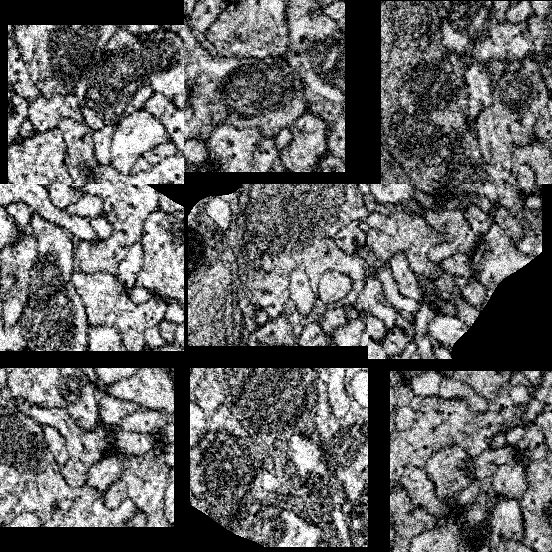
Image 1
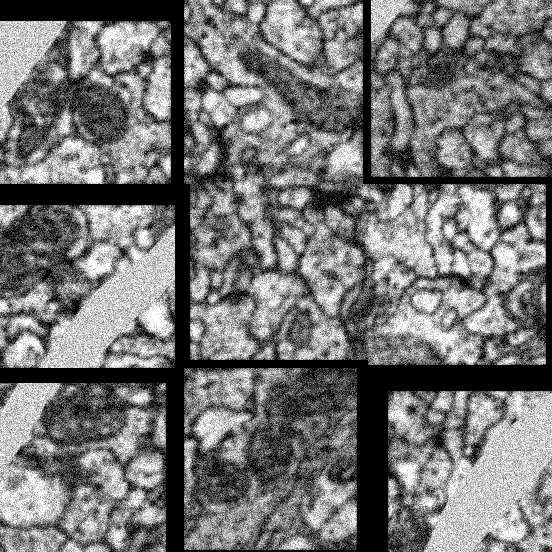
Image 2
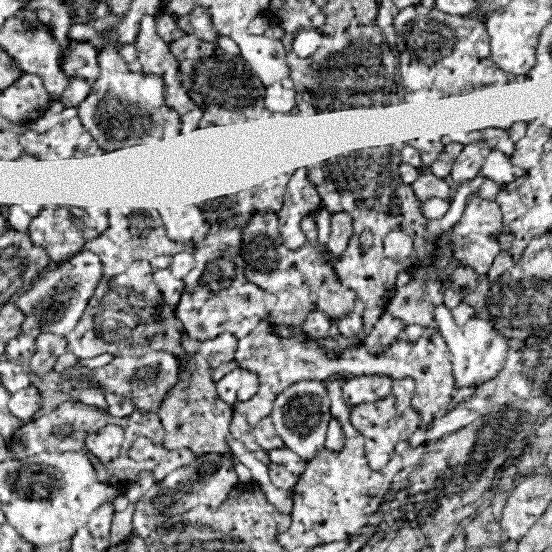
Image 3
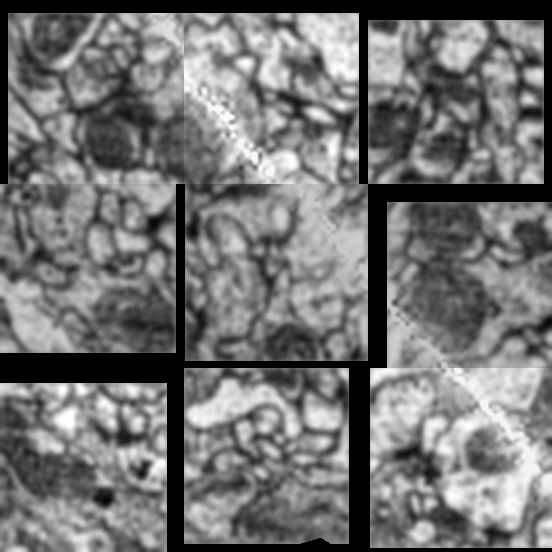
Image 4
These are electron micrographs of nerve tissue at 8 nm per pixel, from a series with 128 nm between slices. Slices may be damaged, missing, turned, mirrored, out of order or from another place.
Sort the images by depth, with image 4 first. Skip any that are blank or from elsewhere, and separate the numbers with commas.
4, 3, 2, 1

